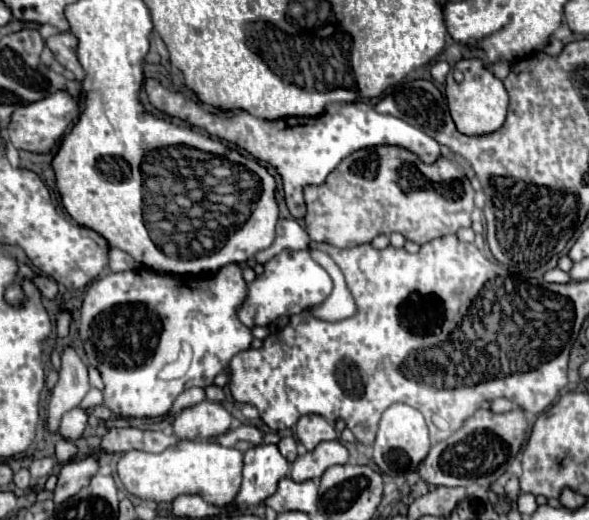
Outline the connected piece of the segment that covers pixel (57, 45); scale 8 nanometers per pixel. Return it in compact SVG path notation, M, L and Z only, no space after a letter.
M62 32L62 34L50 36L46 40L46 46L52 50L54 58L76 76L76 80L84 80L84 68L80 66L78 58L76 58L78 38L72 32Z

